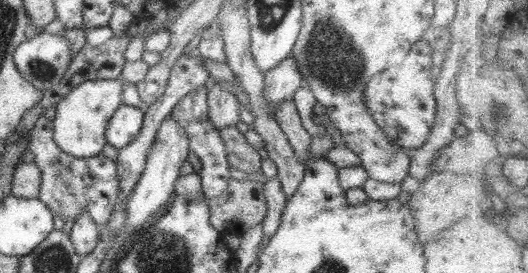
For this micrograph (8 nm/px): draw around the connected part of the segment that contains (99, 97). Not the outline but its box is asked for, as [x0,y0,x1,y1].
[53,79,123,158]

